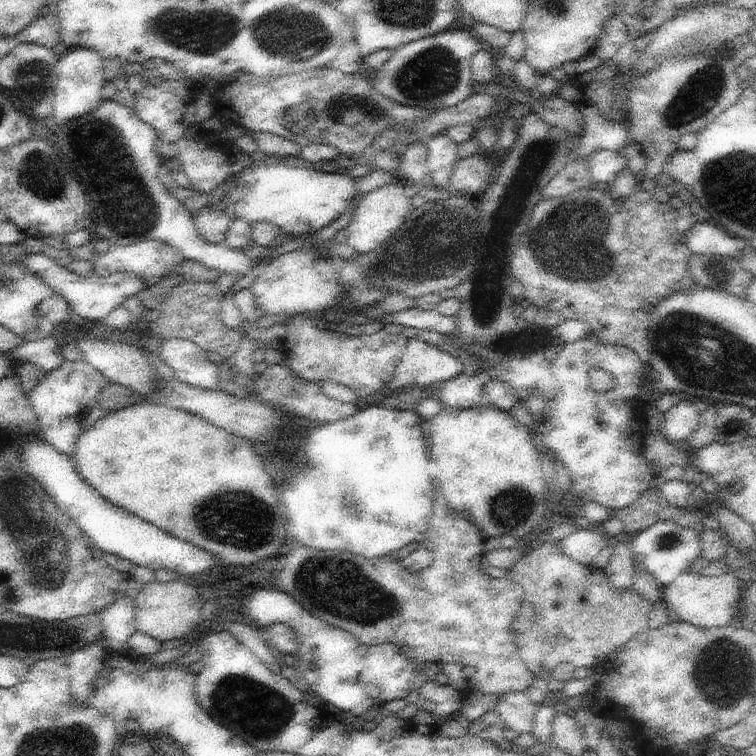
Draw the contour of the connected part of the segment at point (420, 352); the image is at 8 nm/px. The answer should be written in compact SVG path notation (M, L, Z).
M415 338L407 342L393 378L381 392L391 392L395 396L405 388L423 388L437 382L445 384L461 372L465 372L465 366L455 356Z

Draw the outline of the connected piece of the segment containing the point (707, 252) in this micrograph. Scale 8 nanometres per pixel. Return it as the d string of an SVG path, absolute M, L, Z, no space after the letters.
M695 222L687 232L683 232L683 240L691 254L699 256L731 256L739 254L737 238L729 236L723 228L713 222Z

